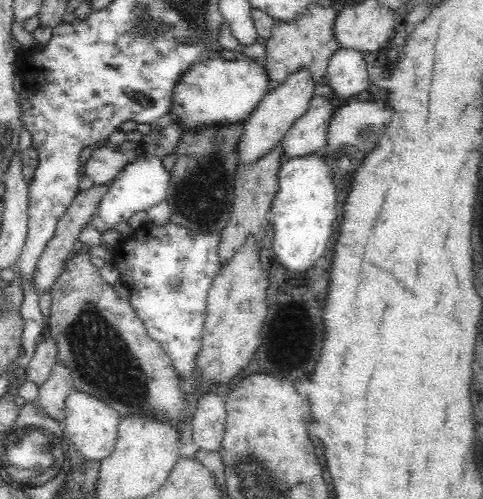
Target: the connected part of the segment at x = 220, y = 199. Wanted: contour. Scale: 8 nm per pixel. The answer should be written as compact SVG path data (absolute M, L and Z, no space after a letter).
M243 123L227 127L201 127L201 131L185 131L177 143L176 162L170 173L169 191L166 201L171 208L170 221L179 227L187 227L193 235L220 235L231 215L233 203L233 182L237 171L236 143L240 137Z

